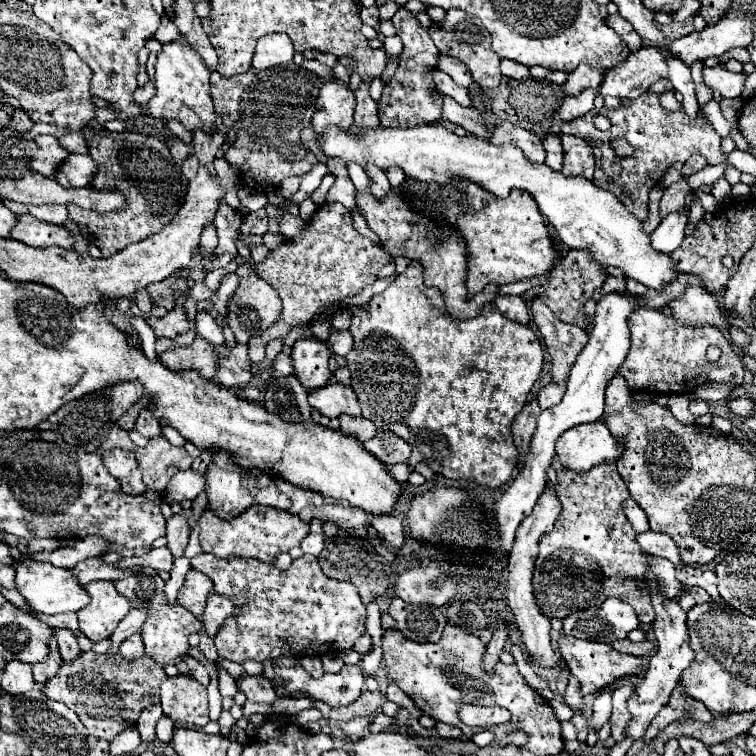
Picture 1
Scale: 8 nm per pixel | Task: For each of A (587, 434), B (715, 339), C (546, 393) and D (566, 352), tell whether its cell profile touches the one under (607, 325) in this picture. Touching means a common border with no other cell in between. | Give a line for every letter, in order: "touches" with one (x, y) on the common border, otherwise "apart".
A: touches (571, 428)
B: touches (630, 333)
C: touches (561, 398)
D: touches (577, 356)

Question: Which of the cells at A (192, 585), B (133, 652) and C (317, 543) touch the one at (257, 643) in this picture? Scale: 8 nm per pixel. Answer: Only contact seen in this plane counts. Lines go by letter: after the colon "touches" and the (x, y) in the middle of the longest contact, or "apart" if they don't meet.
A: touches (207, 575)
B: apart
C: touches (310, 554)

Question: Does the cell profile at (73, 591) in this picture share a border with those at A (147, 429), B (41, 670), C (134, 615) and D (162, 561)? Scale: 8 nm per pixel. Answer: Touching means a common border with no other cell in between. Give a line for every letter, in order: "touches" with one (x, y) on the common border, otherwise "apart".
A: apart
B: apart
C: apart
D: apart

